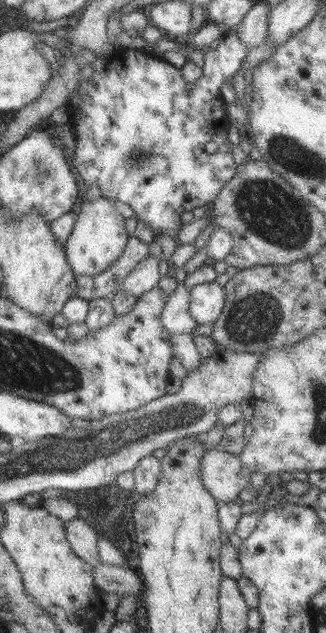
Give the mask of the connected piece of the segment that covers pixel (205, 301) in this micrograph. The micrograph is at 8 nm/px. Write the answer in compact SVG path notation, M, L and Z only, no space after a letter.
M213 281L197 284L190 291L189 315L197 325L215 323L222 313L225 302L224 286Z

